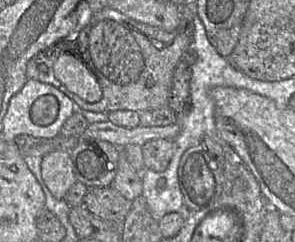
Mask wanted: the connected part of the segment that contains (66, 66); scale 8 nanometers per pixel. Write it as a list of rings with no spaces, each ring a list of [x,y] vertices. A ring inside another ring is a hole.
[[[61,54],[54,64],[54,74],[66,88],[86,102],[93,103],[102,97],[96,76],[74,54]]]

